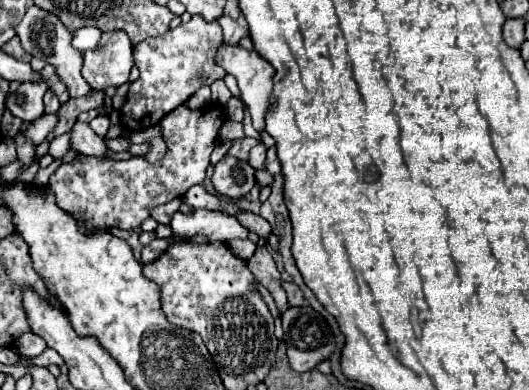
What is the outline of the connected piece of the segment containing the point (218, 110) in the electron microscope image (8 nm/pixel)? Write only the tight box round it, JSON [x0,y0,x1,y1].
[49,104,225,232]

